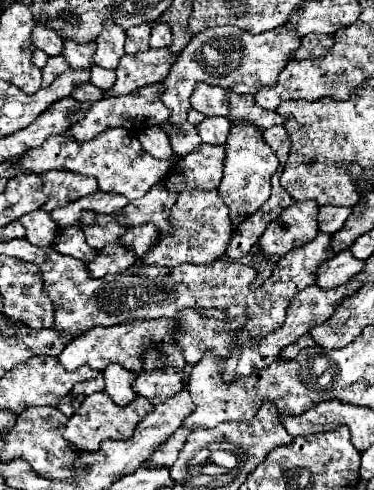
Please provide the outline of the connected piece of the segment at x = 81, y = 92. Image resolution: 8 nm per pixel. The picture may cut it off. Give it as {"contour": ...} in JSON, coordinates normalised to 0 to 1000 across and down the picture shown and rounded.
{"contour":[[[217,169],[211,178],[201,178],[201,186],[190,190],[190,198],[211,202],[211,206],[265,206],[275,198],[275,186],[265,186],[243,169]]]}

